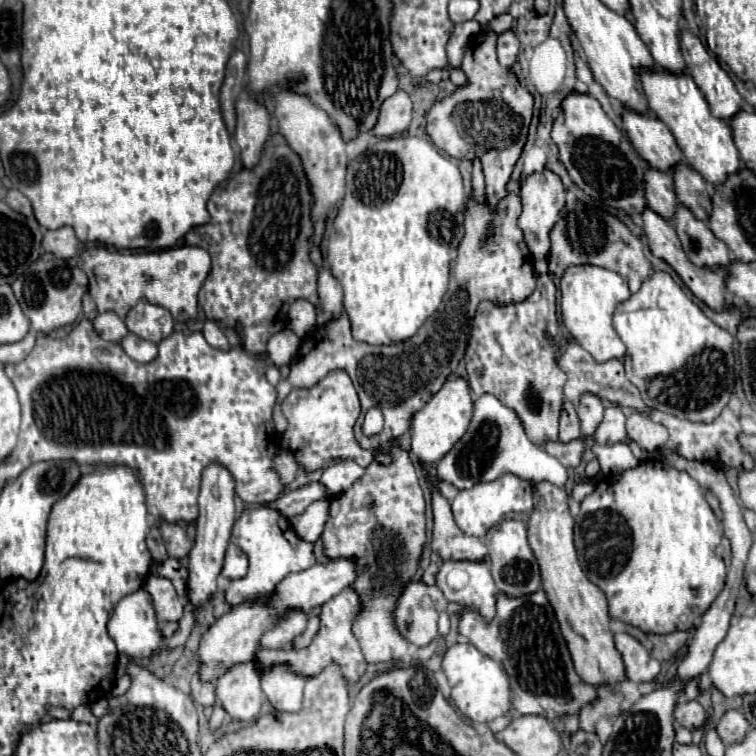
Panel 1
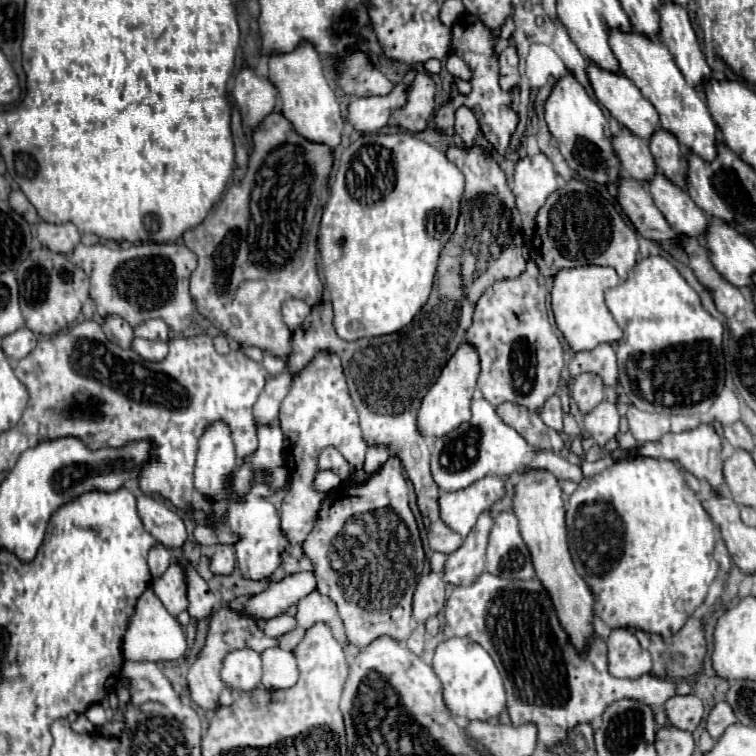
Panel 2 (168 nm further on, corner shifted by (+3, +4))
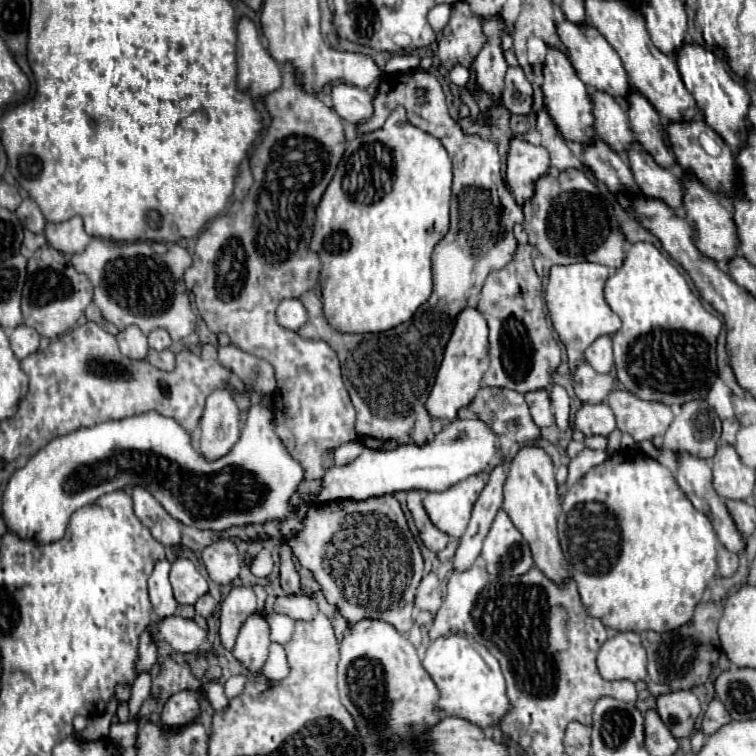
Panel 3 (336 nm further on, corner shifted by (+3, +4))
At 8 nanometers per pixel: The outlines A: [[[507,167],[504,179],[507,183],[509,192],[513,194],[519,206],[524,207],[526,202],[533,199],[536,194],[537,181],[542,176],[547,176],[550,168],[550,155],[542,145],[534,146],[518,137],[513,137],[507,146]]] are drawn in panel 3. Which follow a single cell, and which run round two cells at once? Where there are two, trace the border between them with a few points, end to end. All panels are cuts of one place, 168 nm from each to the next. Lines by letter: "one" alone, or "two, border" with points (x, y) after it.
A: one

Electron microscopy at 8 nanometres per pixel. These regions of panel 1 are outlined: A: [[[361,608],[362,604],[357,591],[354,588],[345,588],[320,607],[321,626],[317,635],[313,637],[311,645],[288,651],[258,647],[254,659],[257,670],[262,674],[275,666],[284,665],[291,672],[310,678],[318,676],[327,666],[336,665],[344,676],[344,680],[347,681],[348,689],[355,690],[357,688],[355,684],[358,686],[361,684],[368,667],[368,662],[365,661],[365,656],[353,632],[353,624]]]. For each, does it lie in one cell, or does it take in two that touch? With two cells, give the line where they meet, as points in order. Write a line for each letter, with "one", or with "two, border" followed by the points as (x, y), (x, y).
A: one

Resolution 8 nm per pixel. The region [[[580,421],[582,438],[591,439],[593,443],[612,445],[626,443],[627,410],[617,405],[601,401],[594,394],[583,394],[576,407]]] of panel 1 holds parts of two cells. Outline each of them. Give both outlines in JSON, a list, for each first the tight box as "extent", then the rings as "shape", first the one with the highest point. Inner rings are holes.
[{"extent":[576,394,606,439],"shape":[[[583,394],[576,412],[580,421],[582,438],[591,439],[604,417],[606,403],[594,394]]]},{"extent":[591,405,628,445],"shape":[[[605,405],[604,417],[599,428],[591,438],[593,443],[612,445],[626,443],[628,435],[626,431],[627,410],[617,405]]]}]

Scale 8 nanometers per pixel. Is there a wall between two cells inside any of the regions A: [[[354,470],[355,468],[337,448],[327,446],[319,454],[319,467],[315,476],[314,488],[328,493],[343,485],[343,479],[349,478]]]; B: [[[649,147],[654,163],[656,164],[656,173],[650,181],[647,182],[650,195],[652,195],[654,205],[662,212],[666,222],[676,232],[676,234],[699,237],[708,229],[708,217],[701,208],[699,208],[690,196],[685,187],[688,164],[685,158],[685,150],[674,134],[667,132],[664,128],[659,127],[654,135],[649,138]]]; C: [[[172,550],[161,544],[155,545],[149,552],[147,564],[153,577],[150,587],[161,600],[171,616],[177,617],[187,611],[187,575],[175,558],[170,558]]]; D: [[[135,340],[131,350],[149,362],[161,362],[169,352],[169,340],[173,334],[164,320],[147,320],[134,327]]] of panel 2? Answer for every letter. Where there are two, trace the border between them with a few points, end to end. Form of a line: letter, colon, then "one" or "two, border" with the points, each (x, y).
A: two, border (318, 470), (329, 468), (334, 470), (342, 479)
B: two, border (657, 171), (671, 181), (684, 187)
C: two, border (174, 560), (161, 575), (153, 578)
D: two, border (135, 337), (144, 337), (150, 340), (158, 339), (168, 343)

